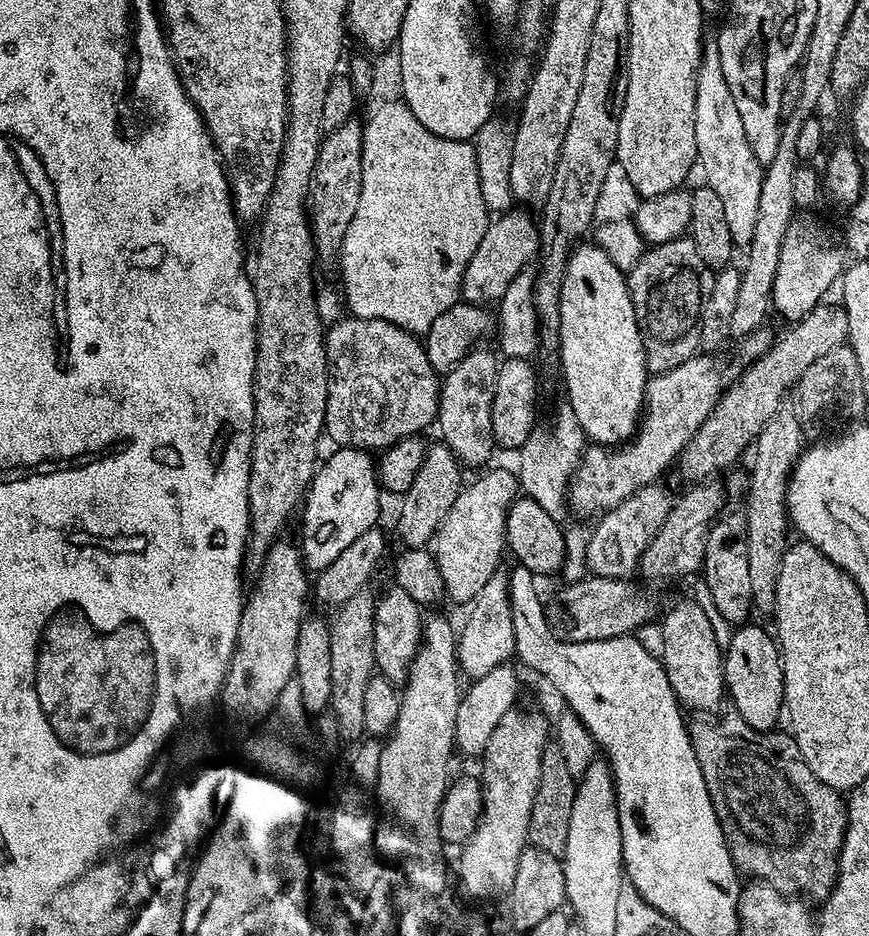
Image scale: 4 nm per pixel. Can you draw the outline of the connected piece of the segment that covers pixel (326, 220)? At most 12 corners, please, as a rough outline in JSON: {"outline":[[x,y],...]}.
{"outline":[[364,124],[321,139],[308,187],[322,261],[343,249],[362,194]]}

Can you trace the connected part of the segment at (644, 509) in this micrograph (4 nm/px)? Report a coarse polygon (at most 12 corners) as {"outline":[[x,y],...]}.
{"outline":[[655,482],[591,529],[587,571],[628,578],[666,522],[673,493]]}

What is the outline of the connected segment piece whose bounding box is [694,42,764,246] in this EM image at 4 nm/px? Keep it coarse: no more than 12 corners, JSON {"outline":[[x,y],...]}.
{"outline":[[715,43],[696,71],[694,142],[733,245],[754,238],[764,168]]}

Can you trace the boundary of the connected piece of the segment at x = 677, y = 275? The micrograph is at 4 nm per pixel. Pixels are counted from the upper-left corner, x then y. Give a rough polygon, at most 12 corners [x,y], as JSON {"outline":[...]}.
{"outline":[[691,238],[626,279],[649,373],[697,355],[714,272]]}

